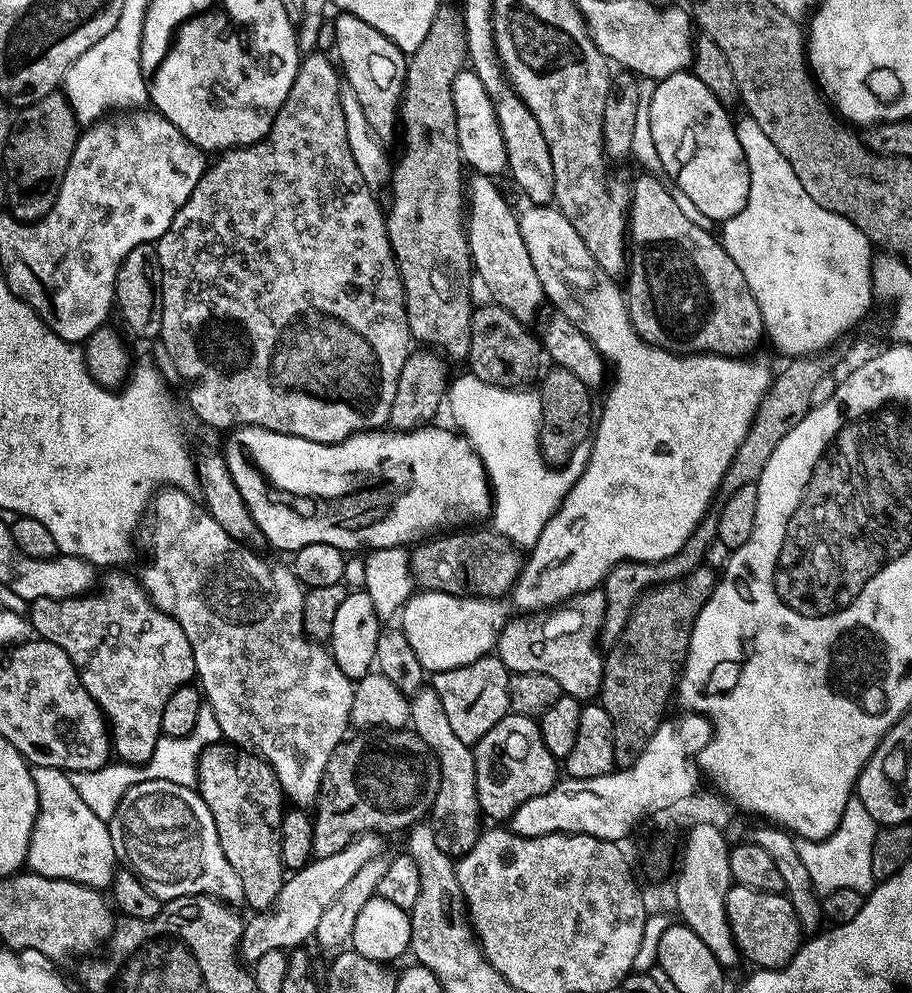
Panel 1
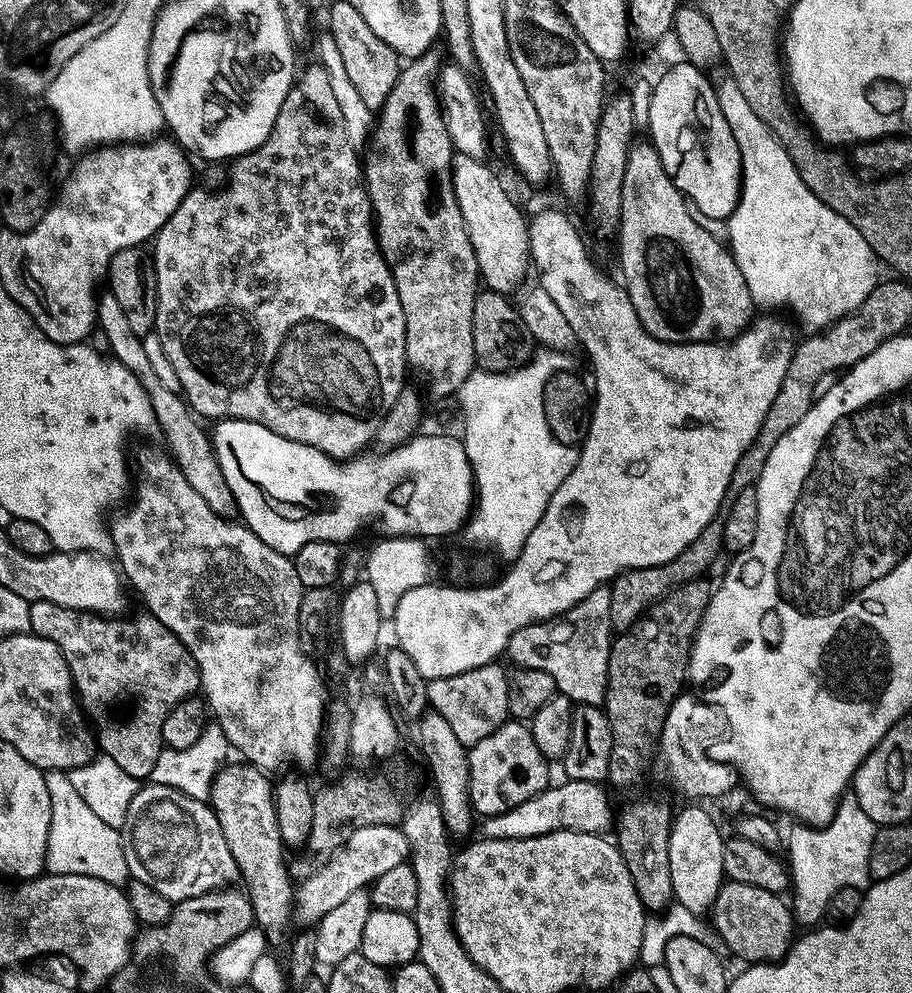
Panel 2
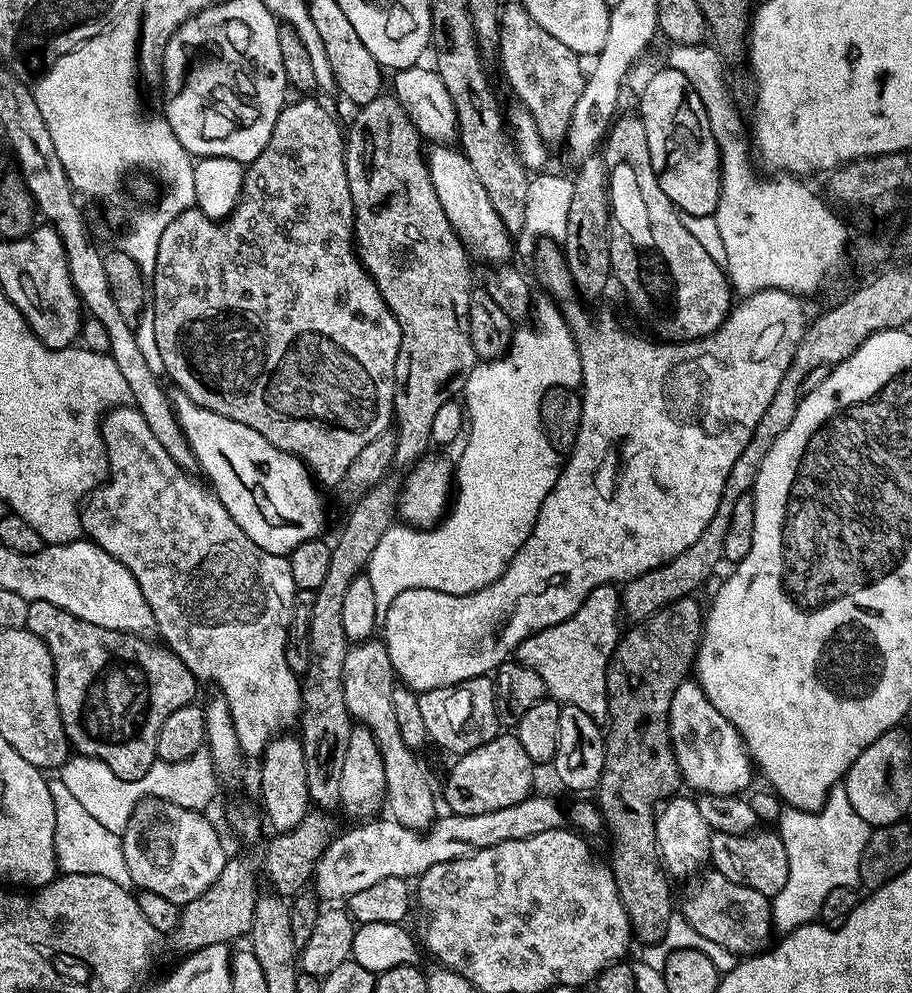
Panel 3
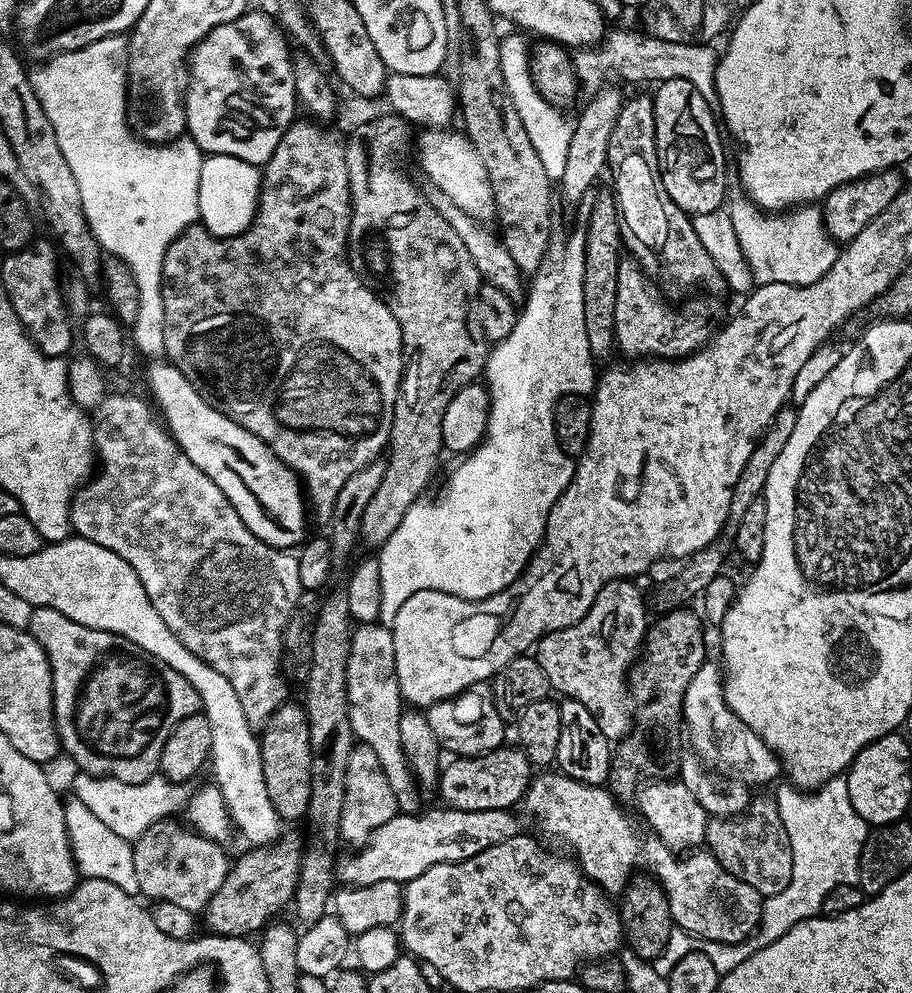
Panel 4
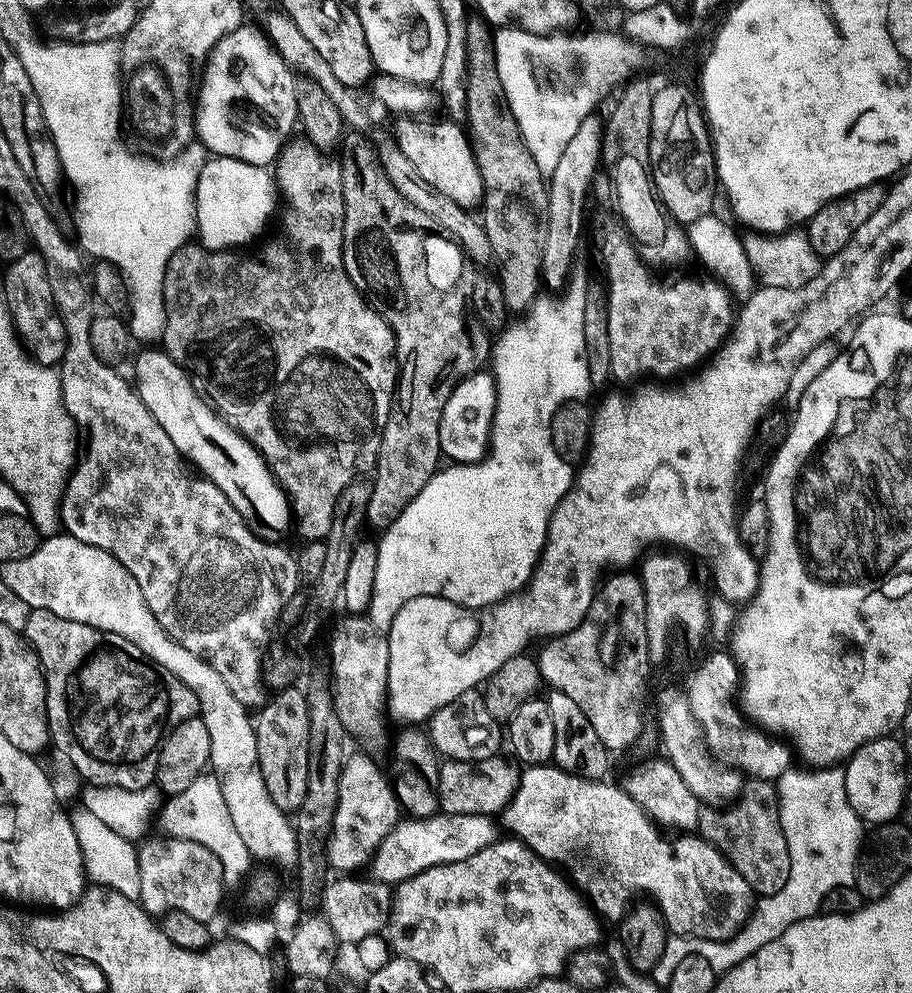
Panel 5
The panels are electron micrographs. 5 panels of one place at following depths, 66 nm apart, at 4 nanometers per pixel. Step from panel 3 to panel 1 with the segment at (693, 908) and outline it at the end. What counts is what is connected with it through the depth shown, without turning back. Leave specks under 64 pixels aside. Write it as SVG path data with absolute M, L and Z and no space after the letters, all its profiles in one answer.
M733 883L726 894L726 918L739 955L756 964L757 969L785 968L796 959L796 951L802 943L802 929L787 895Z

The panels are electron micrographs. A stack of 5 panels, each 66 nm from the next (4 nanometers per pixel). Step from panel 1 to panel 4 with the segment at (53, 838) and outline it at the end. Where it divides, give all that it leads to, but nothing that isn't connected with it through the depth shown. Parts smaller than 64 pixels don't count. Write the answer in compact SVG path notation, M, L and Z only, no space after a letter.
M65 799L63 805L68 840L72 844L72 857L76 863L77 873L84 878L102 878L106 882L114 882L114 886L126 890L126 894L136 896L140 892L140 887L138 874L134 874L132 844L118 838L118 834L114 834L114 830L110 830L106 822L98 822L98 818L94 818L94 813L82 806L80 800Z

